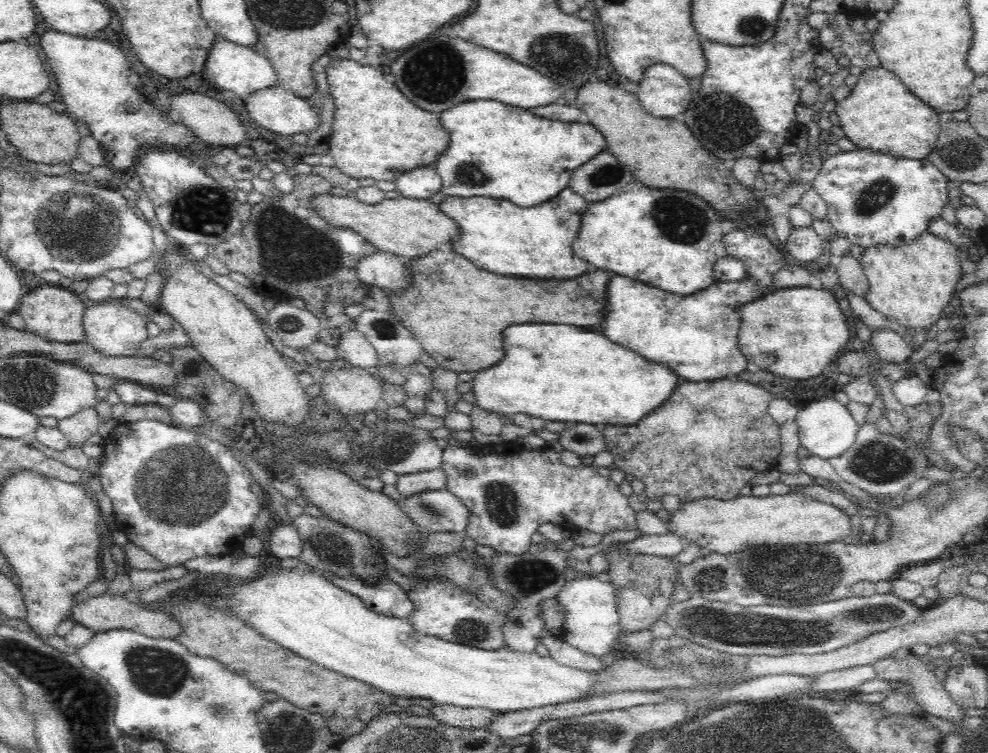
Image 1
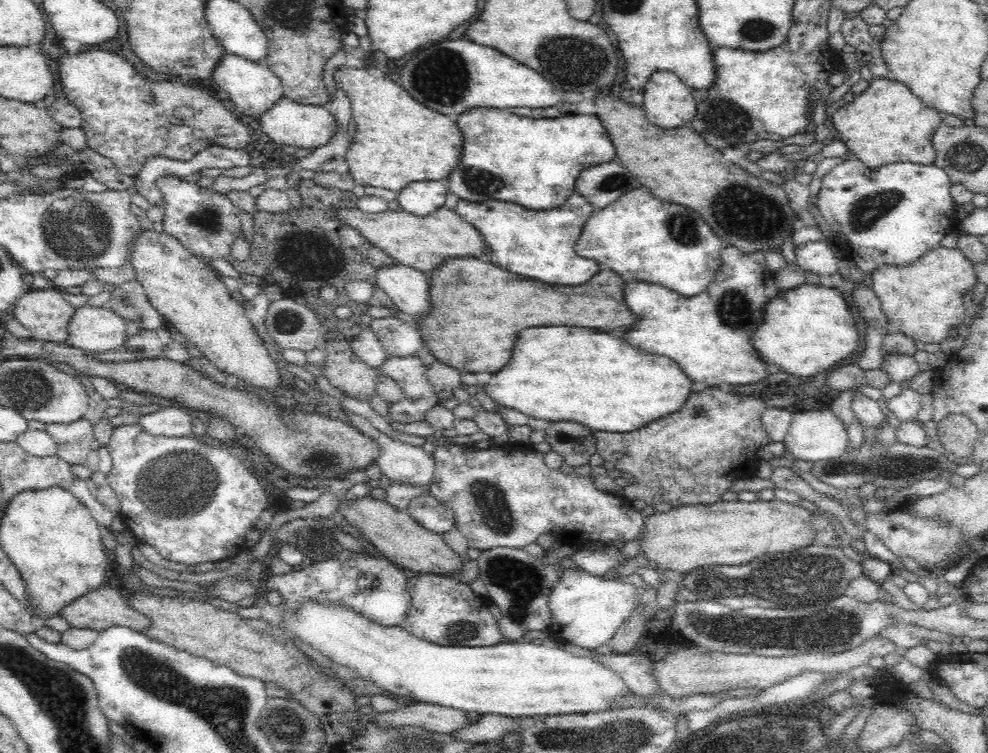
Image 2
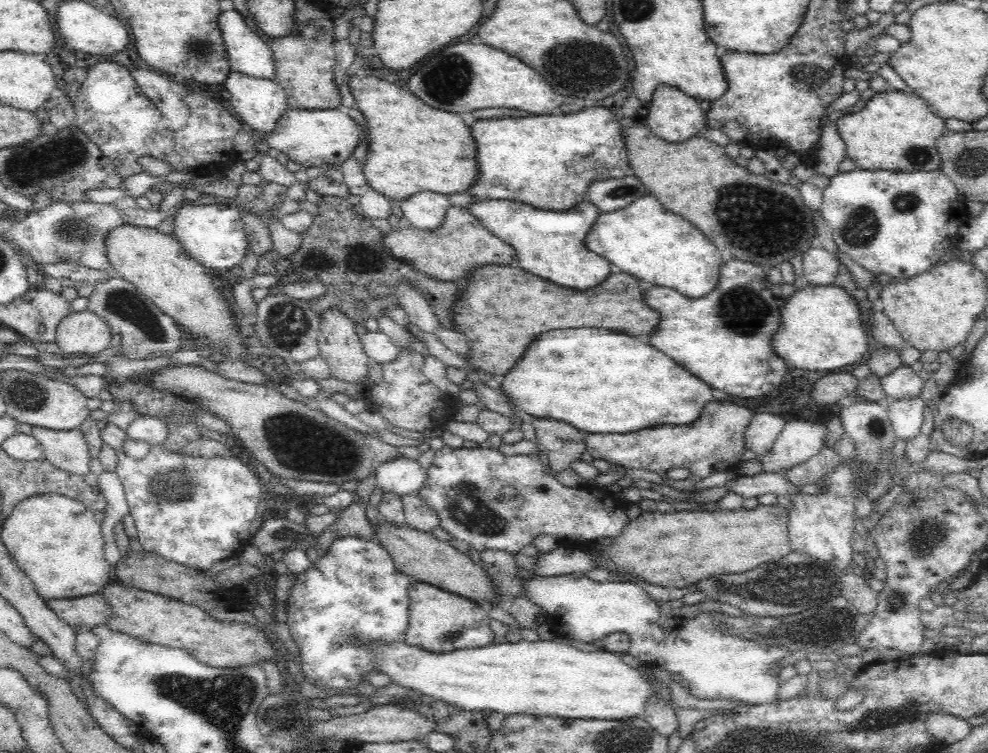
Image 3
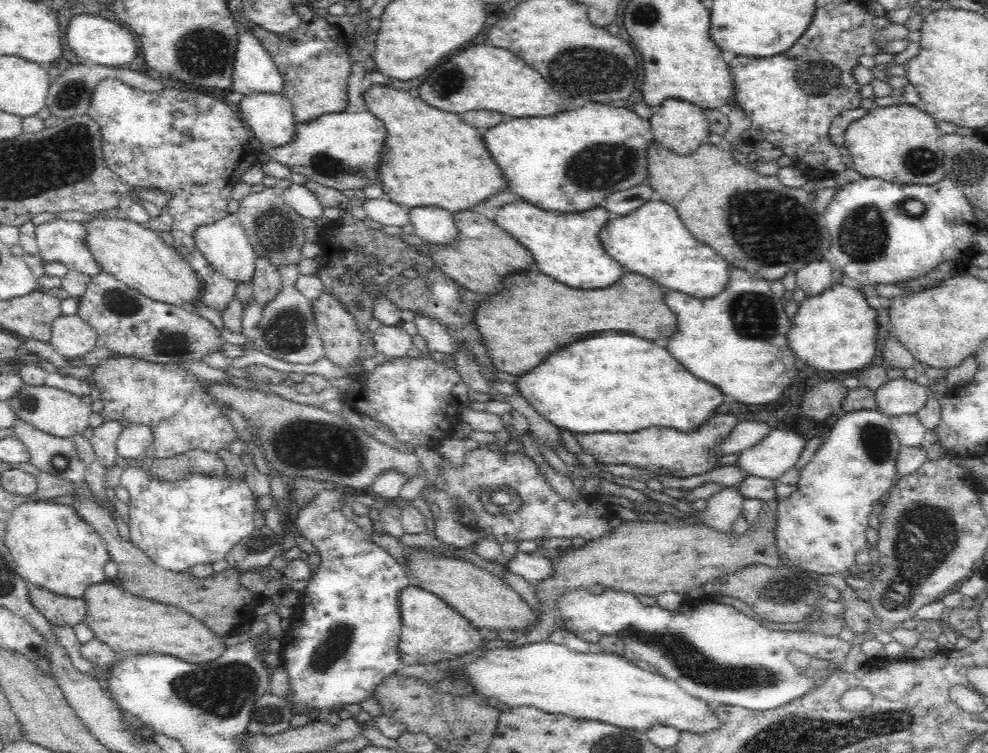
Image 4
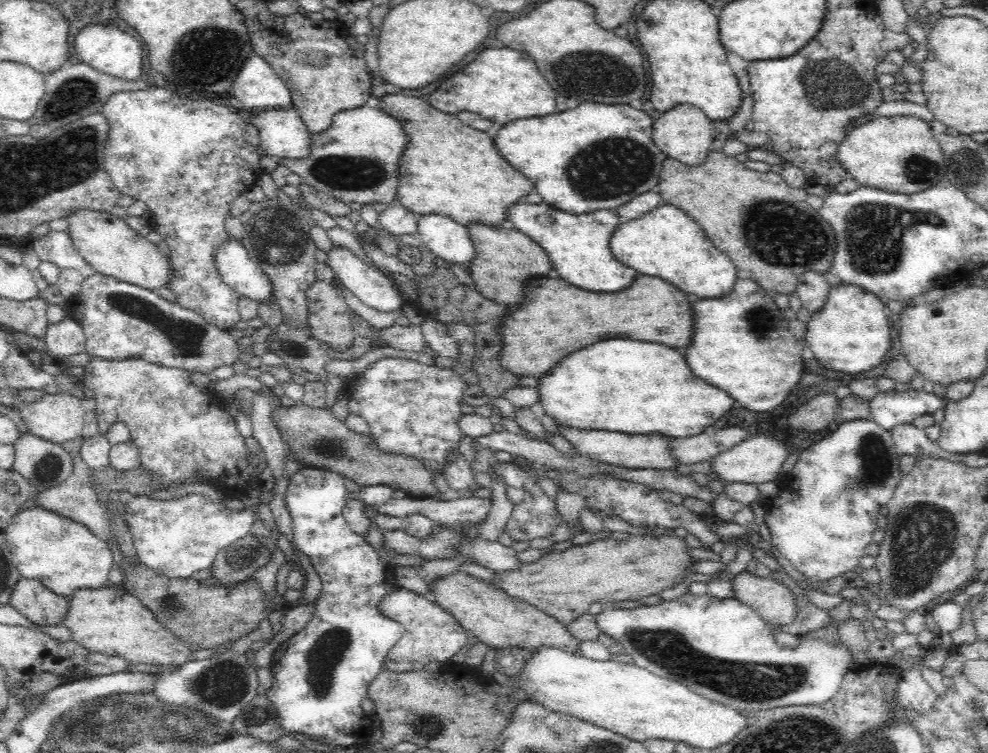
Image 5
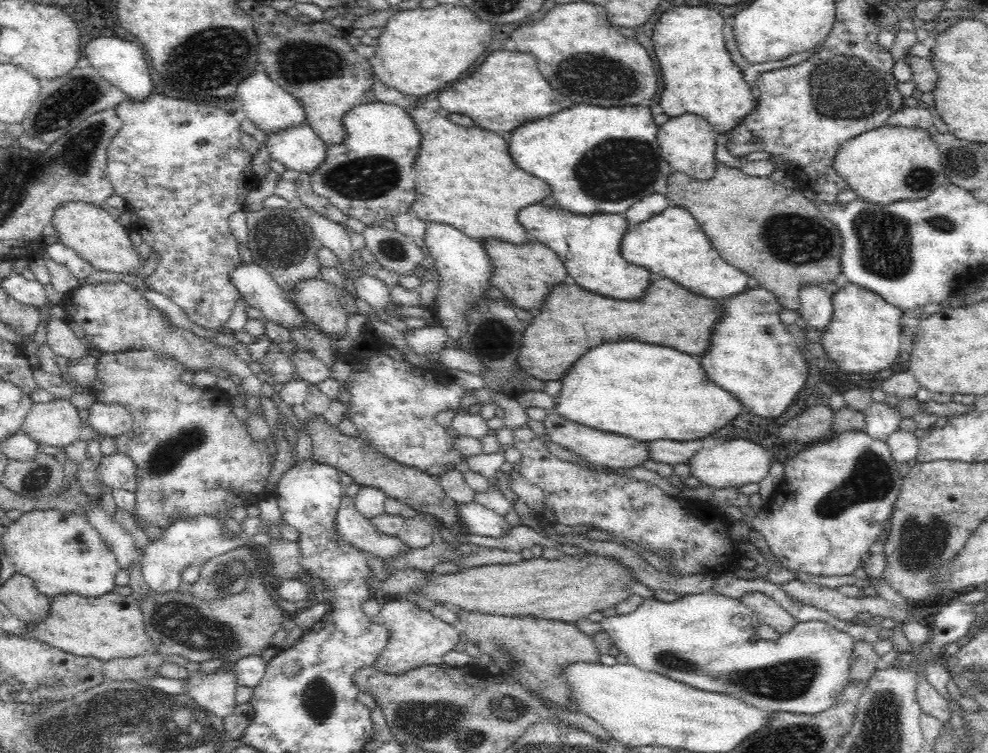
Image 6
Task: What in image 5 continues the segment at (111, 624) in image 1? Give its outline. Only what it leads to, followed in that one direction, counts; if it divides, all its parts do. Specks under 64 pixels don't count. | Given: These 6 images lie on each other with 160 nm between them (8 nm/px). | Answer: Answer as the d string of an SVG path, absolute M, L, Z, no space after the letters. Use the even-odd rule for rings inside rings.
M20 578L9 600L26 618L45 627L60 624L69 611L69 599L46 588L39 580Z

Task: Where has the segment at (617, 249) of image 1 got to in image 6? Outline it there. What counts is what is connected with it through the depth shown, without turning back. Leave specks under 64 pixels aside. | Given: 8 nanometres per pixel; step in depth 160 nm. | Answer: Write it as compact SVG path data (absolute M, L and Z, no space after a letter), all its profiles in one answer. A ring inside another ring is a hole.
M675 205L668 206L662 213L651 217L640 225L630 225L621 243L621 256L629 264L648 268L654 274L670 278L680 286L702 294L706 298L724 299L738 294L746 288L746 276L738 268L726 264L720 254L692 217L690 212Z

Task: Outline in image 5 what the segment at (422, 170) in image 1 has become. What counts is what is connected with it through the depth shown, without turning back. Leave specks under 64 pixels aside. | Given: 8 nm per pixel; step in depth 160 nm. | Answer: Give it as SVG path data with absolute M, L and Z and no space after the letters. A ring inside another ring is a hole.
M438 213L420 215L417 222L418 238L434 256L463 267L474 259L474 246L464 226Z

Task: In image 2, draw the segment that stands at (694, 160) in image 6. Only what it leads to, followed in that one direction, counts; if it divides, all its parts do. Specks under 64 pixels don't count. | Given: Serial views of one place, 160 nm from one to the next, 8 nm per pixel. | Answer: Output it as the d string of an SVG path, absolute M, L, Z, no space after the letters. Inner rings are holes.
M660 70L653 72L646 81L646 86L642 88L643 104L647 119L662 128L678 128L678 126L687 126L690 120L694 118L696 112L696 101L692 97L691 88L686 86L674 71Z

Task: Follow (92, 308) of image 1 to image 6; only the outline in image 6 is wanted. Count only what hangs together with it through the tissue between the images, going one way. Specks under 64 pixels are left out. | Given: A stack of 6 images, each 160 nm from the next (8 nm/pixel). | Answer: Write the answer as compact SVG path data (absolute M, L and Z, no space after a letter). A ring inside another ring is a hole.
M50 320L48 322L47 344L54 355L69 358L71 362L82 358L89 350L88 346L74 334L68 324L69 320Z

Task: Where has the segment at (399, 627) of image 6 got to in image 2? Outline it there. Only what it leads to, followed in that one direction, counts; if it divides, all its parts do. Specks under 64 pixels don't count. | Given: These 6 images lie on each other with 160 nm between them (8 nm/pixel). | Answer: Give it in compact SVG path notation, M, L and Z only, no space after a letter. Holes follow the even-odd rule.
M428 572L410 577L406 588L411 594L411 605L403 627L410 634L442 646L494 646L504 641L487 603L479 602L478 595L472 591L469 583L446 574Z

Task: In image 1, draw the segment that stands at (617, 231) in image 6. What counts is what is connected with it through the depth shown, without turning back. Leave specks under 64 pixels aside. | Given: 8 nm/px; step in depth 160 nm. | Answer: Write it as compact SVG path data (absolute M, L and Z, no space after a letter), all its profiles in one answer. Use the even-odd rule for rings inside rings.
M570 186L554 199L527 208L493 197L447 195L437 206L459 227L458 238L450 242L452 251L486 272L528 278L574 278L591 269L570 248L570 242L578 236L582 214L589 208L589 202Z

